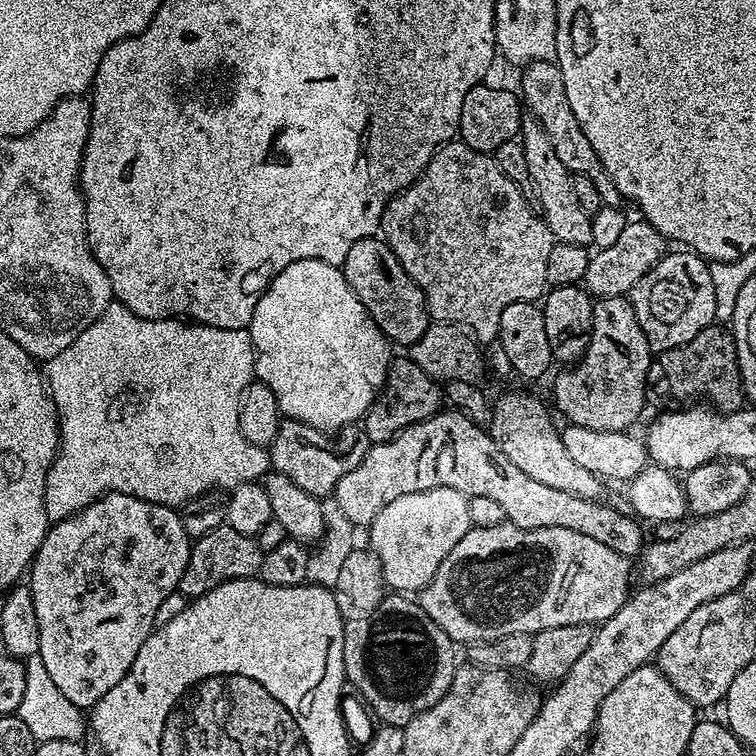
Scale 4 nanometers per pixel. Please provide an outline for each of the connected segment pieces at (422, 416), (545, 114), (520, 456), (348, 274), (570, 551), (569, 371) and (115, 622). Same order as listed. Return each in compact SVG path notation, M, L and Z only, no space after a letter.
M396 358L388 365L386 382L380 387L376 401L364 416L362 427L372 444L390 442L399 432L436 415L441 411L441 408L441 385L432 380L430 374L426 374L424 369L415 364L412 359L403 358L400 360L400 358Z
M534 61L523 69L520 76L519 95L526 105L527 111L535 116L536 120L546 130L550 143L562 161L562 166L571 172L573 177L585 176L592 183L594 191L600 195L599 203L610 207L621 207L622 197L618 186L606 174L598 154L594 154L594 146L590 146L586 134L582 134L582 126L578 126L578 118L570 106L570 98L566 98L566 82L562 82L562 70L560 65L550 61Z
M504 392L491 405L492 419L490 435L494 443L530 478L551 486L553 490L566 490L578 498L600 500L600 477L590 474L590 470L578 466L570 453L562 446L562 438L556 424L552 421L553 413L536 396L528 392Z
M382 238L354 242L342 267L346 282L350 282L350 290L358 294L370 318L374 318L374 322L393 345L409 346L421 340L430 325L428 304L424 301L422 290L406 274L402 262L398 262L388 243Z
M507 522L498 526L472 527L462 542L442 558L438 574L420 589L418 603L428 617L460 646L484 644L523 632L535 634L554 626L599 626L628 600L628 583L632 580L628 564L629 557L620 556L610 550L610 546L602 546L602 542L594 542L594 538L586 538L586 534L578 534L578 530L520 528Z
M601 296L592 306L592 337L588 349L579 360L565 367L552 384L552 396L556 399L555 411L565 416L568 424L586 426L586 430L631 429L632 423L644 412L644 395L648 392L648 371L654 368L654 353L638 326L631 299L623 296Z
M108 492L100 496L90 506L86 506L81 512L76 512L73 516L67 516L65 520L57 520L51 525L42 542L42 546L36 551L30 565L30 587L34 598L34 614L38 618L38 663L46 666L46 674L54 681L54 686L74 702L82 710L91 710L96 703L106 694L106 690L114 690L118 682L134 666L134 658L138 658L138 650L142 650L142 642L157 627L156 615L158 605L166 598L166 594L177 591L182 578L182 570L186 570L186 562L190 558L190 550L193 541L186 534L186 530L180 521L180 514L177 509L167 508L154 502L146 502L142 498L134 498L130 494L118 494Z

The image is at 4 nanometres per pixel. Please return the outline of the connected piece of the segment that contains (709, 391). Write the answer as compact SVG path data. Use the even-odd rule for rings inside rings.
M713 326L694 334L690 342L663 353L659 357L658 368L664 371L672 392L681 392L684 396L705 396L708 399L705 401L721 412L736 412L745 407L746 397L738 366L736 340L727 327Z

